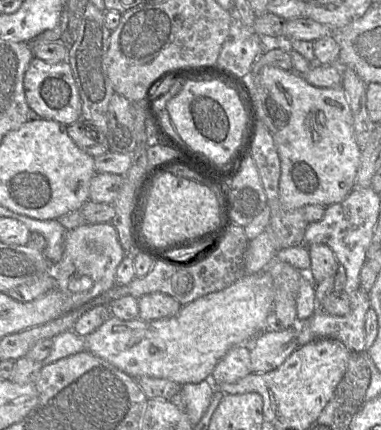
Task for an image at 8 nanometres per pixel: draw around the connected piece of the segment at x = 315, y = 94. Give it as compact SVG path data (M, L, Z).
M265 66L260 71L261 84L266 89L268 96L274 100L277 104L283 107L288 113L288 122L286 125L277 125L279 128L275 133L272 133L273 142L276 147L277 153L280 159L280 179L279 179L279 198L280 202L285 209L298 209L303 208L306 205L321 205L328 207L332 204L342 202L353 190L355 185L355 177L359 166L361 149L357 145L354 137L354 121L349 106L349 102L345 91L342 87L334 88L319 88L309 84L300 74L294 71L286 71L274 66Z

